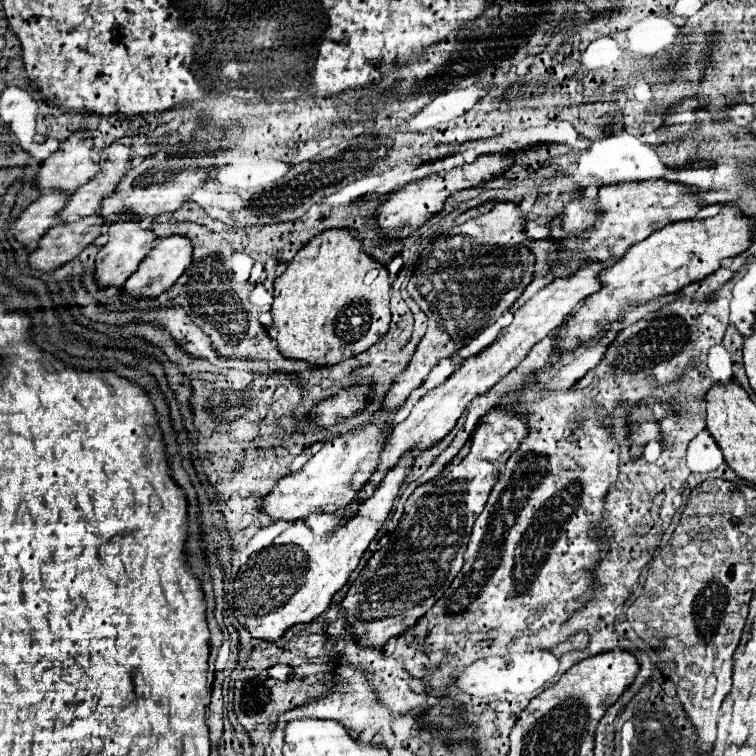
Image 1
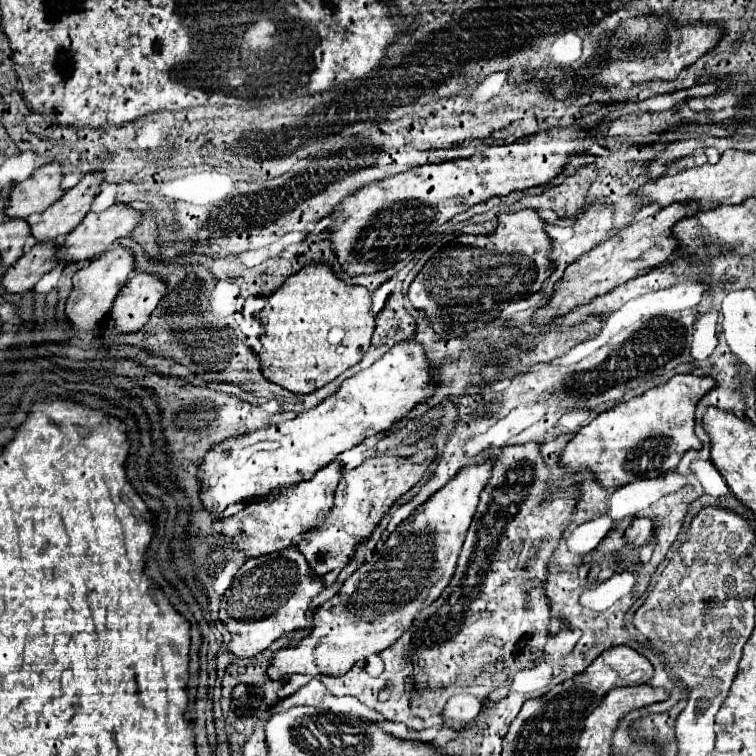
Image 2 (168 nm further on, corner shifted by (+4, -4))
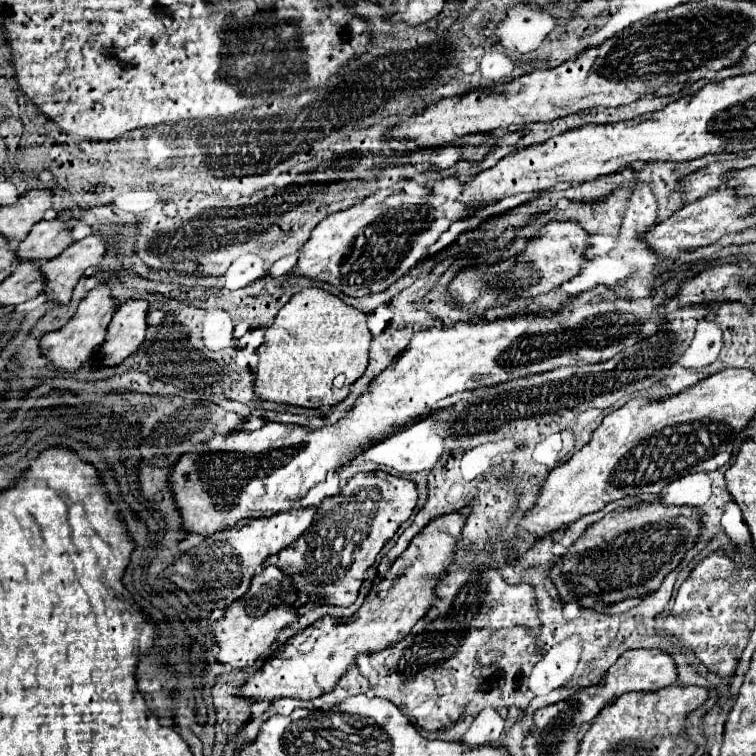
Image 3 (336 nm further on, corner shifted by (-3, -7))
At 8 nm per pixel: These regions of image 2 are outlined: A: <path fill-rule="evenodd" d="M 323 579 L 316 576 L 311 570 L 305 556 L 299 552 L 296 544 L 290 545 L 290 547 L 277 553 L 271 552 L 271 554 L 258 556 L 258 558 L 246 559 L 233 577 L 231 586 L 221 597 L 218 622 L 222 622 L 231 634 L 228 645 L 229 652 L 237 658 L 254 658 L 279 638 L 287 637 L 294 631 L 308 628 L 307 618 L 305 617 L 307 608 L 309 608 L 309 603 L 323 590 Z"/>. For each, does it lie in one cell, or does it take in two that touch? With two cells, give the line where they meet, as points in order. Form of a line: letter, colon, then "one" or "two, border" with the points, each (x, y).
A: one

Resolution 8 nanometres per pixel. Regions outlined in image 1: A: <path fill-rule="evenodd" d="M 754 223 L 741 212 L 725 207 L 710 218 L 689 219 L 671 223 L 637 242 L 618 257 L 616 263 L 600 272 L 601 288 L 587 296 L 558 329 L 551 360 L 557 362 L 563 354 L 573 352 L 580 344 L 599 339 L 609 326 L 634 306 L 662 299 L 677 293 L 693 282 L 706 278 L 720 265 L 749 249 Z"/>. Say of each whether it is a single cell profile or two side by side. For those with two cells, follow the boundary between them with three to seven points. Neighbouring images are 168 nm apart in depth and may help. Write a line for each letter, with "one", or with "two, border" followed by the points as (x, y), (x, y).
A: one

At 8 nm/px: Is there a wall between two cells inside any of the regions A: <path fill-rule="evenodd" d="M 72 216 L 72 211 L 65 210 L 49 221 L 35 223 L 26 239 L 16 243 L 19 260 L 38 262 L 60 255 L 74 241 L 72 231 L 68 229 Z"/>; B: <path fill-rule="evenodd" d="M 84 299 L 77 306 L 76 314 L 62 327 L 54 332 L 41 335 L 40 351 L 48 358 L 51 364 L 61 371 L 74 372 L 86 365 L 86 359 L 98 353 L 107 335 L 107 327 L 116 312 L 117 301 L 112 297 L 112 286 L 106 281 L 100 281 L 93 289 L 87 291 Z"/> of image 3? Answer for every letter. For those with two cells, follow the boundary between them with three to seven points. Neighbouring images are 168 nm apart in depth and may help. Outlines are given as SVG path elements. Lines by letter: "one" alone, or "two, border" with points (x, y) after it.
A: one
B: one

